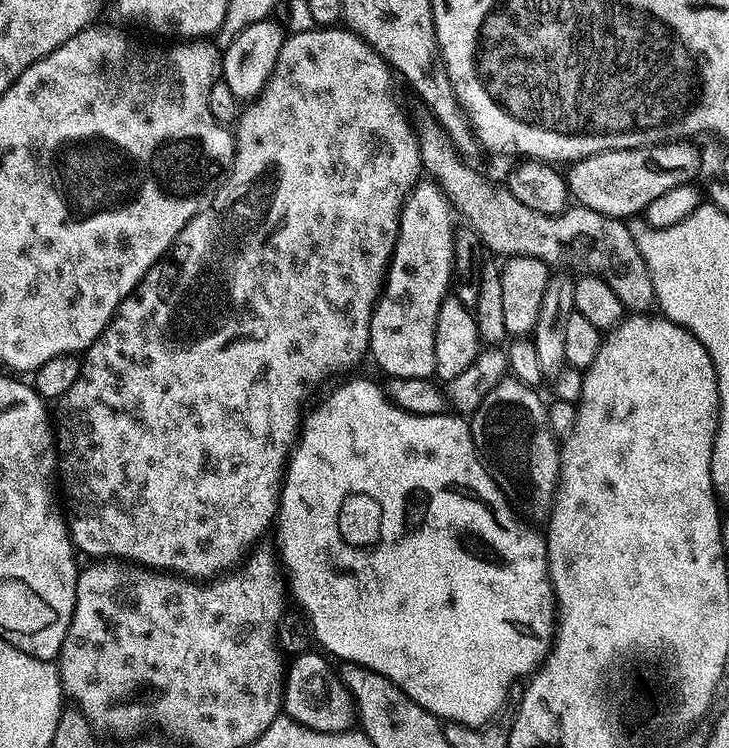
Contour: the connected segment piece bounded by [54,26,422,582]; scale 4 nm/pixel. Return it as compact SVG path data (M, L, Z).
M313 26L306 32L292 32L287 37L282 46L282 50L276 59L276 65L272 71L272 77L268 79L268 85L263 92L248 107L241 111L238 123L234 128L236 137L236 160L232 163L232 171L228 173L228 179L220 185L216 196L210 202L206 210L202 210L186 224L178 234L176 243L170 249L170 260L176 263L176 284L172 281L172 276L164 272L164 264L157 262L153 268L144 276L137 288L123 300L113 316L112 321L102 330L102 334L83 353L80 360L80 373L78 382L70 386L70 390L65 394L64 399L59 401L60 421L57 419L54 424L54 439L58 453L58 468L62 473L62 488L68 491L68 496L72 501L67 501L66 508L76 517L68 520L68 531L72 534L72 543L76 545L81 553L84 552L88 558L119 558L124 562L131 562L136 566L143 566L148 570L159 570L164 574L175 574L180 578L187 578L192 582L208 582L213 578L223 577L231 573L236 567L235 564L245 559L261 543L260 535L264 531L273 527L276 518L276 509L280 507L280 485L282 483L282 473L286 467L286 461L290 451L294 446L294 439L298 434L298 427L302 422L302 411L300 412L300 402L308 390L308 384L314 384L322 379L327 372L338 372L342 368L352 367L358 360L369 355L368 339L370 338L370 318L372 317L372 307L376 305L376 299L380 296L380 290L386 271L388 261L392 259L392 250L396 245L396 235L400 229L400 210L411 192L422 176L422 165L420 162L421 141L416 140L416 132L412 129L412 124L408 121L406 113L400 109L400 104L396 101L396 96L392 93L392 79L394 73L389 68L387 62L377 54L368 43L355 32L344 26L333 26L322 28Z

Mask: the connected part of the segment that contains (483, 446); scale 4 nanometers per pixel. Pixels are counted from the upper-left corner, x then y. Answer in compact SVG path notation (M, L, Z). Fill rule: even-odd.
M505 378L494 390L490 390L490 394L486 394L486 398L482 398L476 411L471 413L470 427L476 450L480 453L480 461L484 463L490 478L494 478L494 482L500 486L501 494L529 525L544 526L552 516L556 486L560 483L561 445L548 421L548 404L536 391L531 384L524 384L515 378Z

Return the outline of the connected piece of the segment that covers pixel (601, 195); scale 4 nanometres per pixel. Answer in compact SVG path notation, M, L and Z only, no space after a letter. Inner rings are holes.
M673 142L671 144L650 144L647 148L616 148L613 152L599 152L581 160L571 161L567 165L566 179L571 199L581 208L598 210L603 216L617 218L636 218L644 208L654 202L666 190L674 186L695 181L700 172L700 152L692 142Z

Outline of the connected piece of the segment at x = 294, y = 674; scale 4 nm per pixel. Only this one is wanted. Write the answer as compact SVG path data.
M305 650L291 657L284 678L283 715L310 730L347 732L357 719L356 704L352 700L352 693L340 681L339 675L328 669L327 662L329 661L319 651L316 652Z

